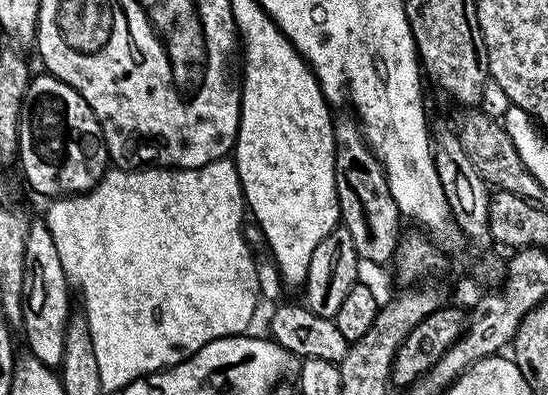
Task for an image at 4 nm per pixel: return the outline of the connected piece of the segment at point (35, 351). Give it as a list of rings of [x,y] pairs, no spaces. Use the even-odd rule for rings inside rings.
[[[32,218],[27,224],[25,237],[25,285],[23,286],[23,322],[21,330],[27,338],[30,358],[36,363],[55,369],[62,364],[65,349],[65,329],[73,314],[67,274],[57,257],[53,233],[49,233],[42,218]]]

